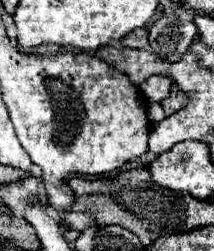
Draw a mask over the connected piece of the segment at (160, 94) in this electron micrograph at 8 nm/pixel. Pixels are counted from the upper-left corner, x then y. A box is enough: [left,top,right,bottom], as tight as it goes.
[139,75,171,101]

